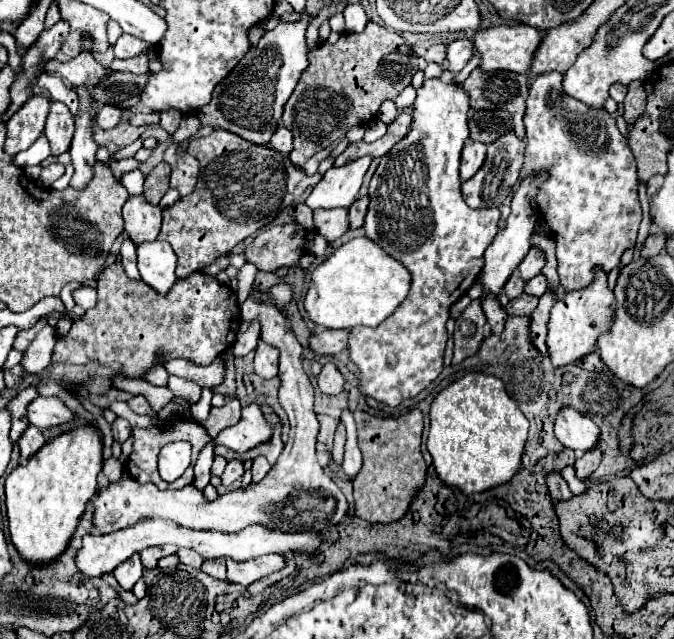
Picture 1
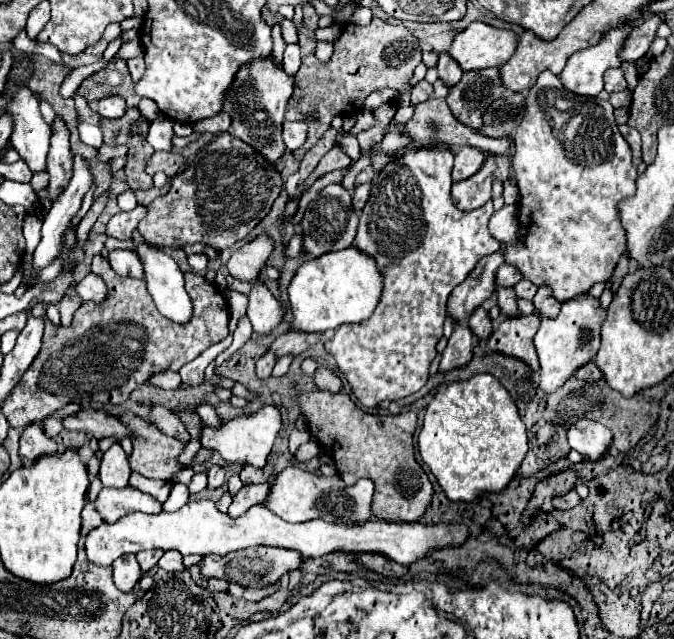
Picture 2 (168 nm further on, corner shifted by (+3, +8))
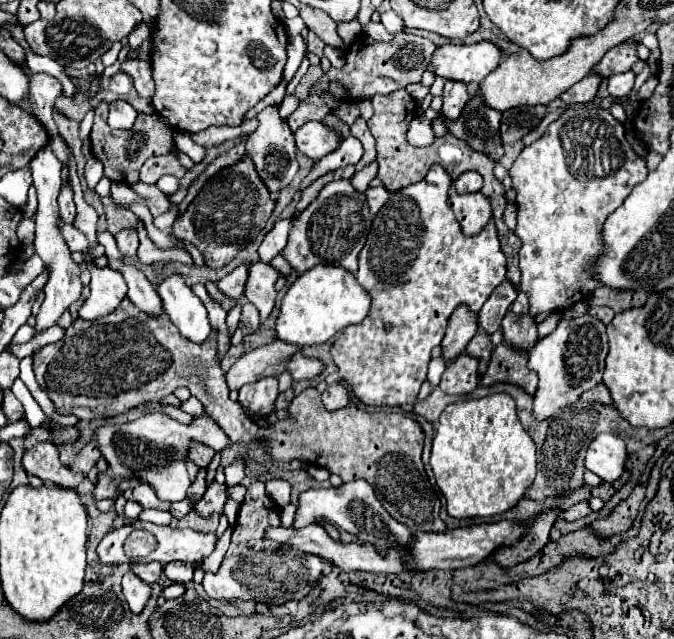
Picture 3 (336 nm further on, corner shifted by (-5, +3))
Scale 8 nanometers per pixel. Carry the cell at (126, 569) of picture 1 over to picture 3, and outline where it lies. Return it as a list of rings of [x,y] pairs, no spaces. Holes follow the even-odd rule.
[[[129,570],[123,576],[123,594],[127,598],[127,604],[129,604],[131,612],[139,614],[143,610],[143,606],[147,604],[147,600],[149,600],[151,586],[149,584],[143,584],[143,580],[137,578],[137,574],[133,574]]]

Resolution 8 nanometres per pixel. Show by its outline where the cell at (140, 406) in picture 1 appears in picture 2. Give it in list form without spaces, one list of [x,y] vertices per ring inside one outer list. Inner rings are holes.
[[[153,407],[153,409],[151,409],[151,417],[153,417],[155,425],[157,425],[165,435],[175,437],[175,439],[181,439],[181,443],[185,443],[185,445],[189,443],[191,435],[189,435],[189,431],[185,429],[183,421],[181,421],[177,415],[173,415],[171,411],[167,411],[165,407]]]

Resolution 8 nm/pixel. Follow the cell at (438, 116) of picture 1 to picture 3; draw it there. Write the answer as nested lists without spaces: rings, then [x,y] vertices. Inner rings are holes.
[[[433,164],[421,182],[393,192],[381,212],[377,212],[367,242],[359,254],[357,280],[373,296],[371,312],[361,324],[345,328],[331,344],[329,352],[339,366],[341,378],[365,406],[415,404],[419,388],[427,380],[431,350],[441,344],[451,312],[459,304],[467,304],[473,312],[479,312],[491,292],[505,280],[505,254],[493,218],[481,232],[467,236],[447,204],[451,184],[447,170],[441,164]]]

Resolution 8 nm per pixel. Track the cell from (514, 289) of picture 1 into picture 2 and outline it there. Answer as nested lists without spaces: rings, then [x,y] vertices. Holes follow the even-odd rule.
[[[513,287],[497,289],[497,305],[499,305],[499,309],[501,309],[501,313],[505,317],[517,317],[517,315],[521,315],[521,311],[517,309],[517,295],[515,295]]]

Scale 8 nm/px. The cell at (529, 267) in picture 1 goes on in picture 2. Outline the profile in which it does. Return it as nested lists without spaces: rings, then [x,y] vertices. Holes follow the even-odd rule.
[[[501,265],[495,273],[495,287],[513,287],[523,279],[521,273],[513,269],[513,265]]]

